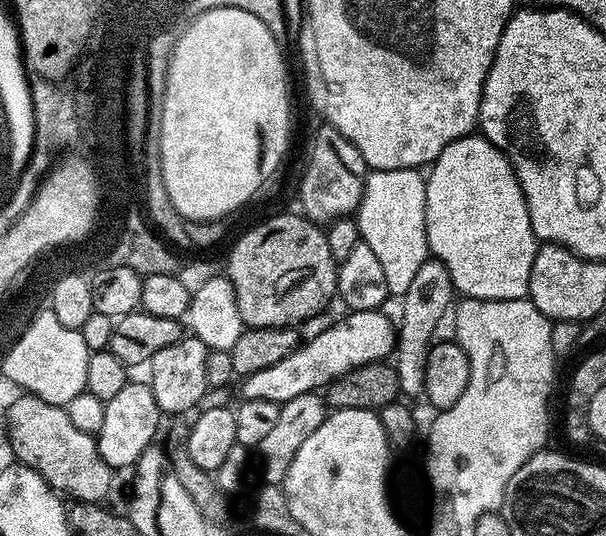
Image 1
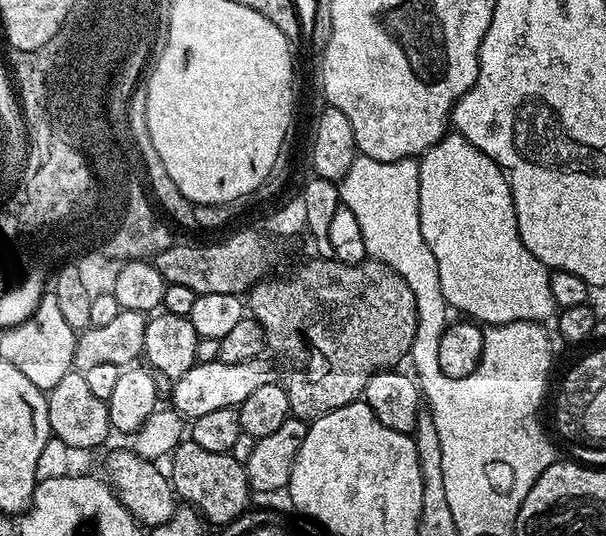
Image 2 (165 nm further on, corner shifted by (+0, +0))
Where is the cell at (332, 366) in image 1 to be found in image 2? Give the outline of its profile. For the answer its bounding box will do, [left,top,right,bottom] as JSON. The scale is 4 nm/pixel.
[171,358,273,421]

